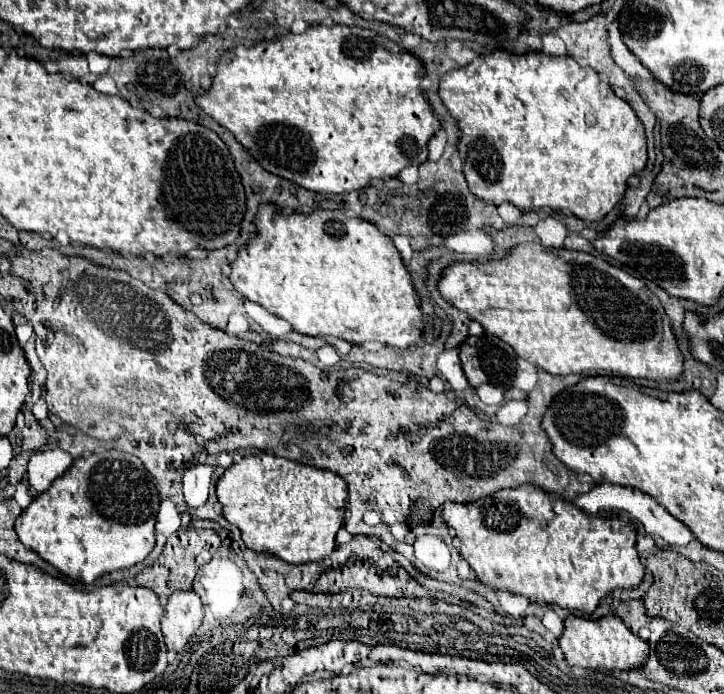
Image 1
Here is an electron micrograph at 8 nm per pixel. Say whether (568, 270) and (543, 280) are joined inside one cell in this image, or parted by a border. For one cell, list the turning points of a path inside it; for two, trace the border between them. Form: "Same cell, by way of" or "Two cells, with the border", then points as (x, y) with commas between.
Same cell, by way of (558, 264)

